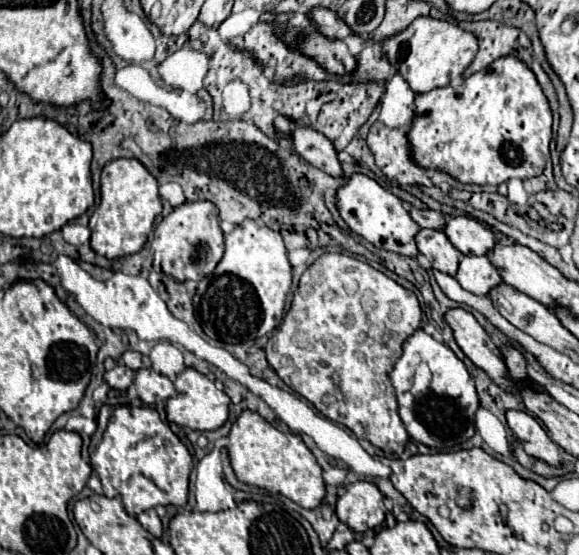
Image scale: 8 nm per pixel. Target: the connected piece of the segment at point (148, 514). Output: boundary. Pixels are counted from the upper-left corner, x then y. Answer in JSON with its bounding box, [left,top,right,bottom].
[138,508,162,538]

